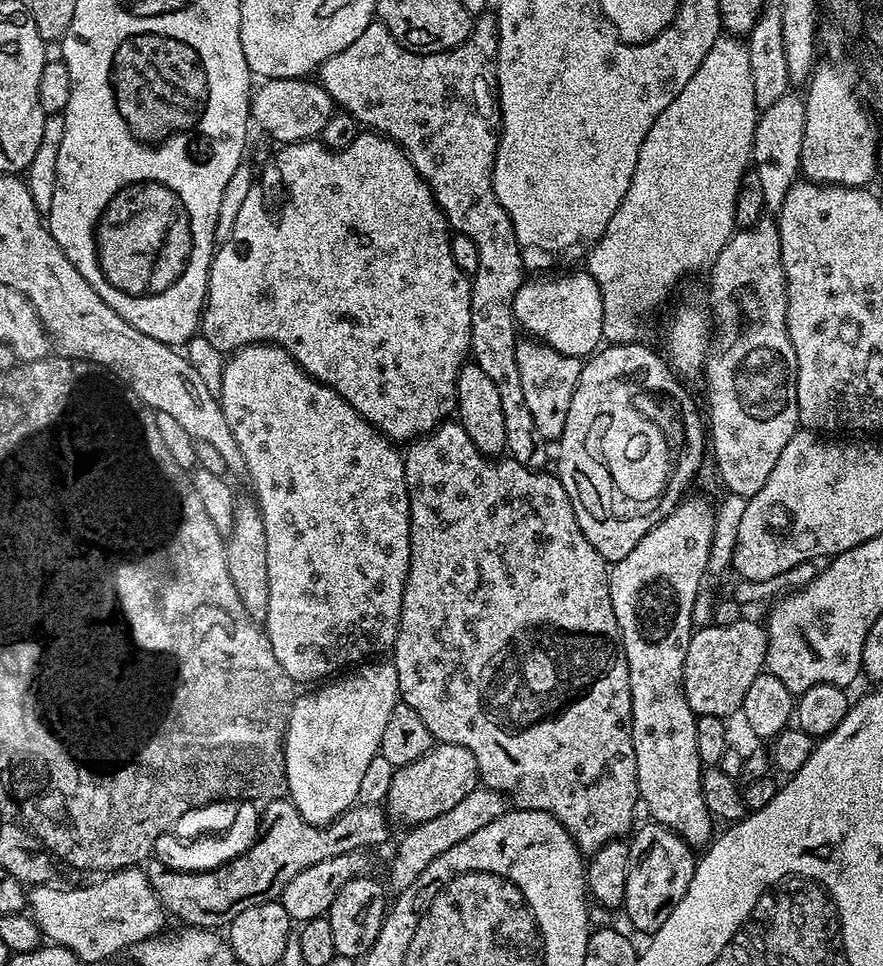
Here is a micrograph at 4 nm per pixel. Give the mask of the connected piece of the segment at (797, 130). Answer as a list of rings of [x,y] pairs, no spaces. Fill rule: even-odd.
[[[789,92],[757,117],[755,142],[752,144],[754,171],[761,183],[763,202],[778,206],[785,201],[800,174],[802,137],[805,133],[805,104],[801,95]]]

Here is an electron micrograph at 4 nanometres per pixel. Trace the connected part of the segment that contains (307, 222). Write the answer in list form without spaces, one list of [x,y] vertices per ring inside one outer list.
[[[371,130],[361,131],[345,149],[330,149],[322,144],[319,139],[314,139],[300,140],[297,144],[285,144],[279,150],[281,152],[276,156],[276,172],[280,175],[280,180],[284,183],[285,190],[288,191],[288,201],[285,202],[284,209],[277,216],[271,216],[268,213],[267,206],[264,205],[264,196],[259,192],[259,187],[253,186],[249,194],[246,195],[243,205],[239,209],[238,218],[234,221],[232,236],[217,247],[212,257],[212,265],[208,271],[208,299],[204,306],[204,315],[200,317],[199,331],[209,340],[211,345],[215,346],[223,354],[236,352],[247,344],[277,344],[279,348],[285,348],[296,359],[298,366],[307,376],[313,376],[318,382],[330,386],[338,394],[342,394],[342,398],[346,398],[346,402],[350,402],[350,406],[354,406],[354,410],[358,410],[358,414],[362,414],[362,418],[366,418],[366,422],[370,422],[383,436],[387,436],[389,440],[393,442],[401,442],[400,440],[411,442],[419,437],[427,436],[429,432],[434,431],[440,424],[445,423],[455,413],[458,374],[460,373],[460,367],[469,359],[472,347],[472,343],[470,342],[472,282],[470,277],[462,274],[462,270],[458,270],[458,262],[454,262],[454,254],[450,254],[450,229],[448,221],[444,219],[443,210],[438,206],[438,202],[434,198],[430,186],[420,177],[418,170],[410,162],[410,158],[396,143],[389,140],[387,136],[381,136],[379,132]]]

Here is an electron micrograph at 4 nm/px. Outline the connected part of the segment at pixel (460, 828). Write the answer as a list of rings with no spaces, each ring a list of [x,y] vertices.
[[[477,786],[472,793],[462,799],[462,802],[455,804],[446,813],[409,827],[406,831],[408,833],[401,838],[400,845],[396,848],[396,857],[393,858],[392,865],[388,868],[387,887],[391,891],[393,888],[396,894],[409,891],[422,874],[422,870],[426,870],[426,866],[434,862],[434,858],[446,854],[450,846],[466,842],[466,838],[470,838],[470,834],[476,833],[477,830],[482,830],[482,826],[490,826],[490,822],[494,822],[494,818],[498,818],[504,811],[506,811],[505,797],[489,788]]]

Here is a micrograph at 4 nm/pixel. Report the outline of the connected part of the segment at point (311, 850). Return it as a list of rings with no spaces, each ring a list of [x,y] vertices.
[[[285,798],[282,800],[269,800],[263,805],[260,812],[260,830],[256,841],[246,849],[244,853],[238,853],[234,859],[216,868],[206,869],[200,872],[180,872],[167,868],[158,859],[152,858],[147,861],[146,873],[150,886],[156,891],[164,911],[171,917],[177,916],[185,920],[185,925],[202,928],[205,930],[220,930],[232,923],[242,910],[250,910],[250,906],[265,904],[276,900],[286,890],[286,882],[291,882],[297,874],[302,874],[306,866],[314,866],[326,858],[334,858],[338,854],[358,852],[376,848],[388,836],[389,817],[385,809],[379,804],[353,806],[347,808],[334,822],[327,826],[311,824],[298,814],[298,810],[292,805],[292,801]]]

